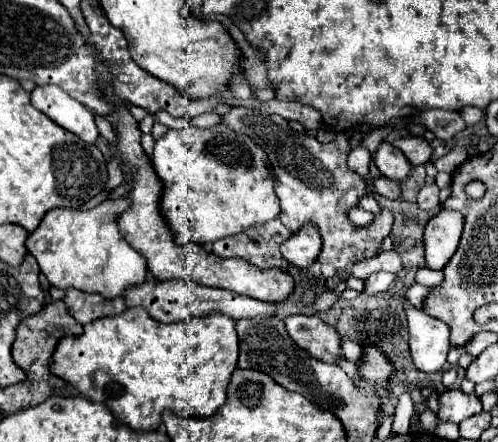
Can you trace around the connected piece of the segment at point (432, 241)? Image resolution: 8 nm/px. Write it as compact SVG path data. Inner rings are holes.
M440 210L434 218L428 220L424 228L424 254L426 266L432 270L442 270L452 258L452 252L458 248L462 236L464 216L454 210Z

